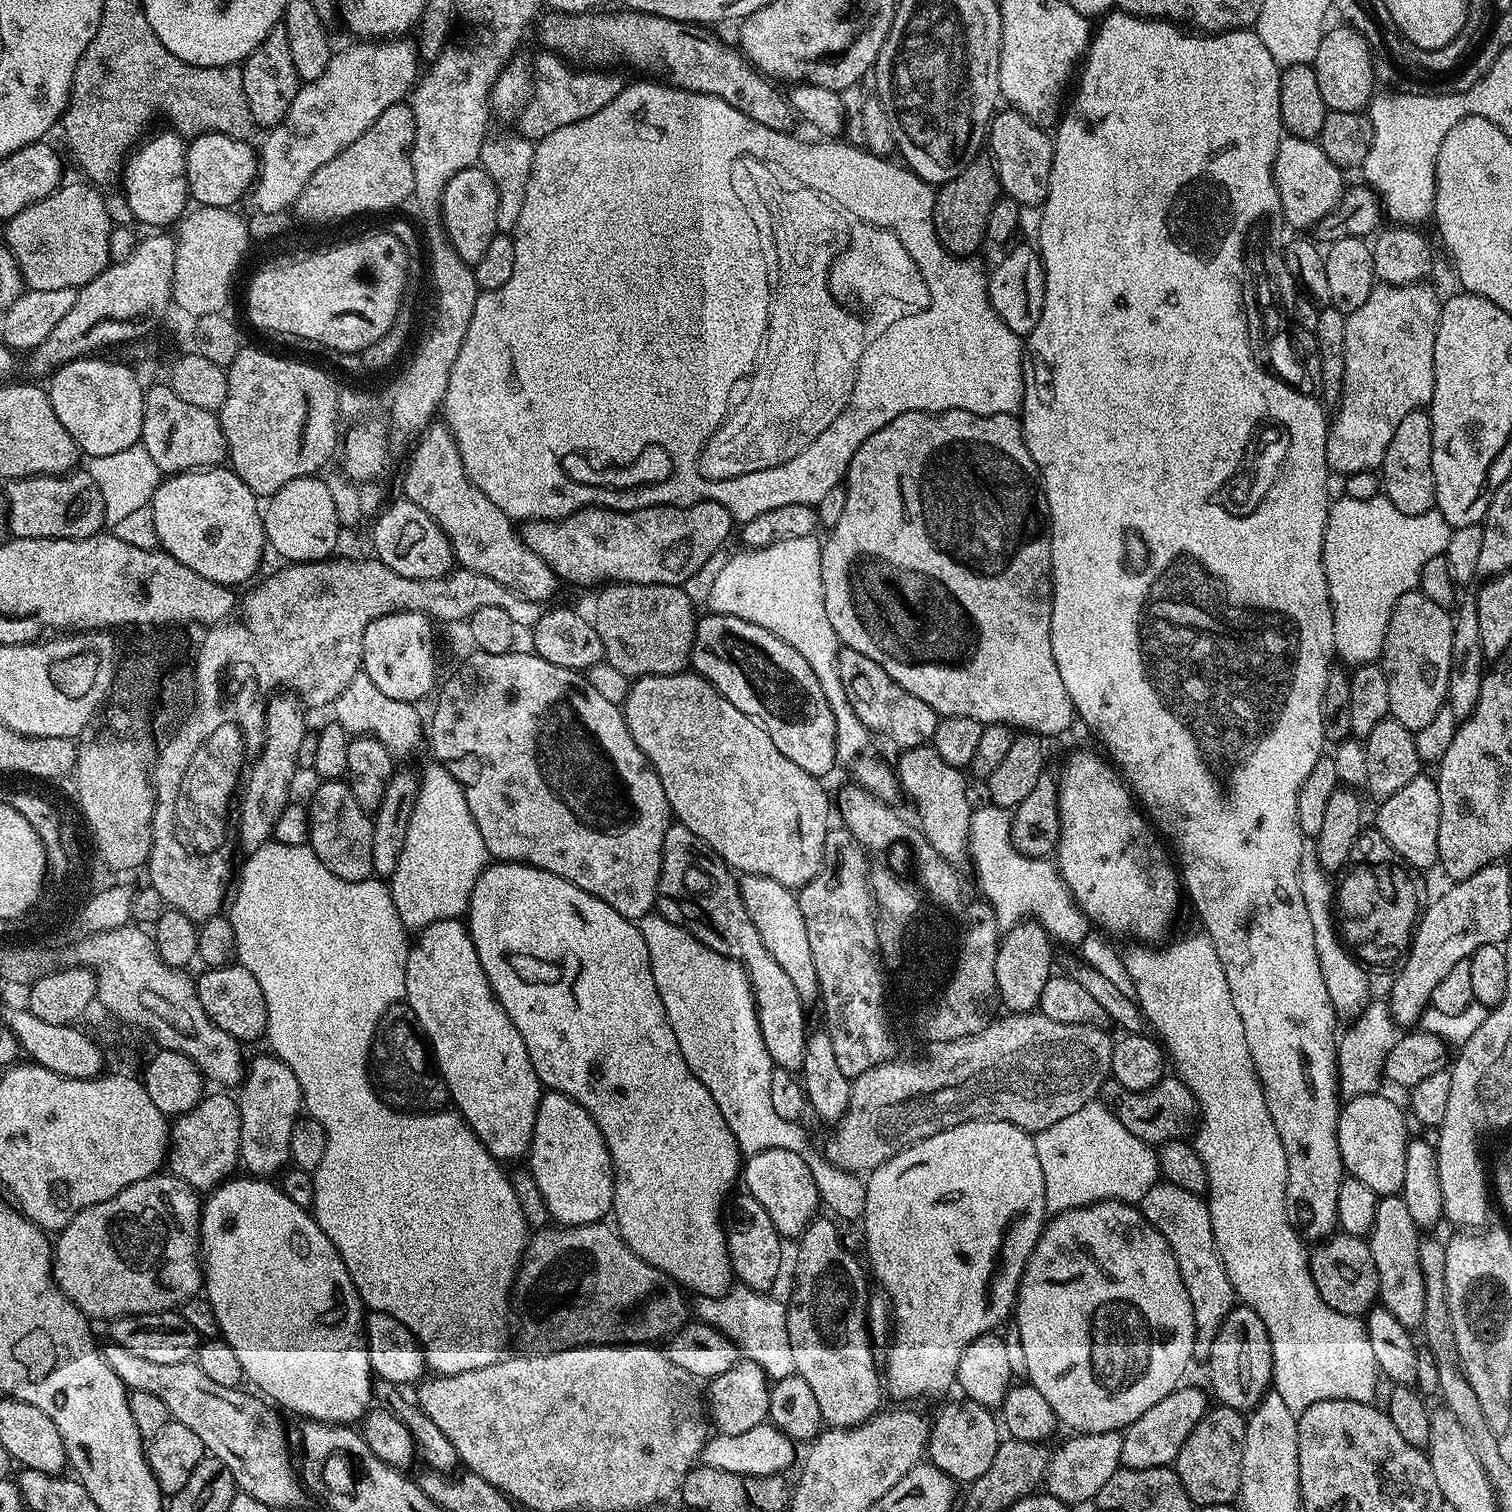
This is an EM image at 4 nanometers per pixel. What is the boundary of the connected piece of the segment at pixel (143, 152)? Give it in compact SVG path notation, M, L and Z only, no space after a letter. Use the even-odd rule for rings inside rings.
M175 130L167 131L157 136L149 135L135 149L130 162L125 163L122 173L122 194L130 206L133 221L141 220L149 224L152 230L167 229L164 228L167 224L175 225L190 204L186 178L186 140Z

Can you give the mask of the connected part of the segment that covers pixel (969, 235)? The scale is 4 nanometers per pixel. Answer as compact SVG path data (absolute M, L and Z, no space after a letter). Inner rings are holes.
M988 158L973 160L970 166L966 166L966 170L962 170L962 174L958 174L958 178L939 185L936 192L936 201L934 202L934 230L938 234L944 249L953 256L965 258L976 254L972 252L979 250L980 243L985 243L988 234L986 222L990 222L990 210L994 210L996 201L1001 199L1001 196L1002 189L1000 180L996 176L996 165Z

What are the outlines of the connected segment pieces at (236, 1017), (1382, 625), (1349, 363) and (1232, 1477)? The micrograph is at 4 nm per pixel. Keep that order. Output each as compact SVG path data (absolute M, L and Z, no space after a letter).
M239 962L225 964L223 968L209 968L195 977L198 1002L202 1002L202 1010L226 1034L235 1040L247 1042L265 1035L268 1030L268 1011L266 998L262 998L262 986L258 986L254 974L246 970Z
M1383 494L1365 500L1345 495L1341 495L1339 499L1337 504L1335 501L1329 507L1322 546L1326 586L1330 590L1334 614L1335 655L1339 659L1341 656L1345 665L1375 664L1384 655L1386 630L1398 598L1419 585L1422 566L1426 566L1430 558L1444 555L1452 537L1452 527L1448 525L1446 518L1442 518L1442 514L1435 510L1417 516L1402 514L1402 510L1398 510L1398 506L1391 504Z
M1383 282L1377 283L1376 287L1372 289L1370 298L1366 298L1366 302L1362 306L1358 306L1358 310L1347 313L1348 321L1346 322L1346 374L1344 375L1344 394L1340 398L1340 403L1335 409L1336 420L1334 416L1334 423L1329 427L1328 430L1328 441L1326 442L1326 458L1328 459L1329 469L1333 473L1344 472L1345 477L1353 476L1355 472L1371 472L1373 470L1379 469L1383 465L1384 459L1386 458L1386 448L1390 446L1390 438L1394 438L1394 430L1398 430L1399 424L1402 422L1402 418L1406 418L1406 414L1415 412L1417 410L1423 409L1425 406L1431 405L1432 402L1432 391L1434 390L1434 338L1436 337L1436 331L1438 330L1438 322L1440 321L1440 310L1442 307L1441 297L1436 297L1436 292L1431 288L1431 283L1421 282L1418 284L1386 284Z
M1223 1406L1209 1407L1182 1442L1174 1467L1186 1494L1198 1506L1231 1504L1239 1497L1242 1482L1242 1446L1245 1413Z

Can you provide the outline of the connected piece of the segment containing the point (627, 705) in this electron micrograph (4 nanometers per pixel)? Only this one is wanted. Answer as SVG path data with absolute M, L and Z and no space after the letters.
M685 670L683 672L677 672L675 676L642 676L631 681L628 696L624 700L622 705L622 711L624 714L624 721L626 726L630 730L630 734L634 738L634 742L638 746L638 750L642 750L644 757L648 759L649 765L656 771L658 778L662 782L662 790L666 790L666 798L668 799L668 807L670 809L671 815L675 817L677 821L681 824L685 824L690 830L694 830L694 834L698 834L698 838L702 838L705 842L710 845L718 855L727 862L728 867L735 870L737 873L743 874L745 876L761 876L762 878L774 878L774 882L782 882L782 886L793 890L799 890L804 887L805 884L810 882L810 878L814 878L814 874L818 874L818 870L824 864L824 859L822 858L822 850L826 846L826 834L828 833L830 827L830 821L828 821L828 804L830 808L830 796L824 793L824 788L819 779L810 774L806 774L806 770L802 770L802 766L794 766L794 762L790 762L790 758L786 758L786 754L782 754L782 750L778 750L778 746L774 746L774 738L770 738L770 734L767 730L760 725L752 717L747 716L742 710L738 710L738 706L731 704L728 699L726 699L722 693L718 691L717 688L711 684L710 681L702 679L701 676L693 674L691 671Z

